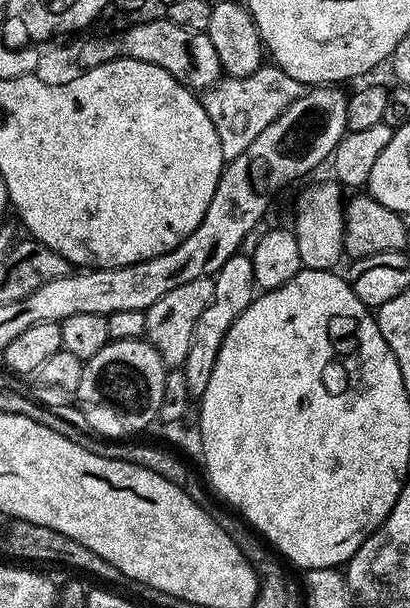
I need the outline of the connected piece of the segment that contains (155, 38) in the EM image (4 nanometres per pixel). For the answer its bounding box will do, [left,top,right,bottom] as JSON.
[77,17,221,93]

